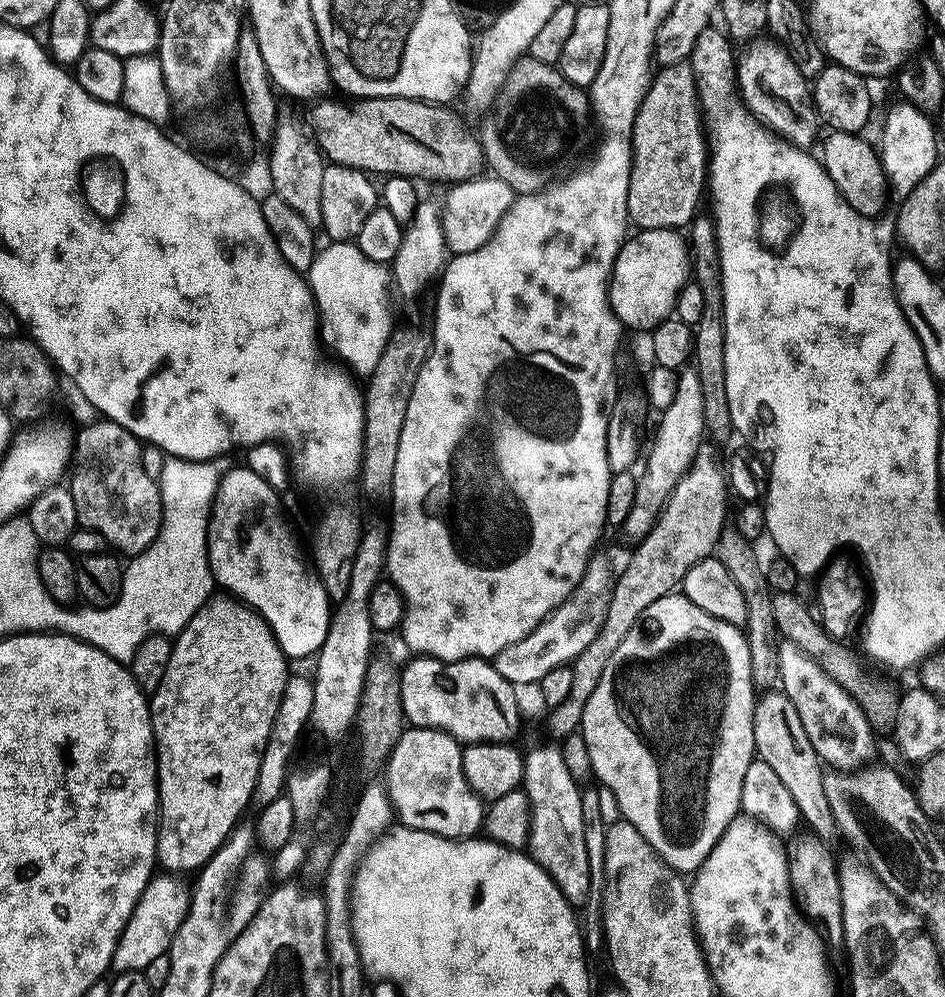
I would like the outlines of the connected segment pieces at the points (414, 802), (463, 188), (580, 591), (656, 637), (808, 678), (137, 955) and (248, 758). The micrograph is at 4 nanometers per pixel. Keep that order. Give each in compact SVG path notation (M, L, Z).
M410 726L399 733L393 746L386 766L384 785L399 823L403 827L426 830L427 833L438 834L448 839L473 837L483 825L486 808L483 799L470 788L463 772L461 743L436 728Z
M495 178L480 179L453 183L446 202L443 201L441 220L444 226L444 247L449 253L461 256L477 252L495 234L496 227L510 210L514 199L512 188Z
M588 563L578 586L551 615L547 616L526 638L520 639L493 657L492 663L498 672L511 682L513 687L522 688L528 684L538 684L550 670L575 660L596 638L605 620L615 579L616 574L612 570L608 573L608 588L596 588L596 572L592 572L592 566Z
M671 594L658 598L657 601L650 603L646 610L642 610L641 616L634 622L634 626L631 626L630 632L610 656L598 680L598 686L582 710L582 716L578 720L578 732L584 736L586 749L589 750L591 775L595 779L598 778L597 781L601 785L609 787L614 792L621 817L628 820L630 826L634 826L634 830L638 830L638 834L646 838L646 842L650 842L653 850L675 872L695 873L696 869L702 866L702 862L706 862L710 850L714 850L718 838L722 838L730 822L741 815L742 778L746 778L746 770L750 770L756 756L754 716L757 699L758 692L753 685L750 670L750 646L747 635L737 625L722 622L706 614L706 610L698 610L698 606L694 606L694 602L690 602L682 594Z
M781 639L775 645L774 655L780 671L779 687L794 704L810 746L819 759L825 765L843 770L855 770L865 765L869 761L867 759L875 754L876 744L872 741L874 733L872 725L868 723L868 716L854 697L838 686L838 682L834 682L834 678L822 670L820 663L812 660L794 642Z
M159 875L148 881L127 920L127 926L120 934L112 955L111 969L115 973L126 971L147 971L148 966L156 959L165 955L168 944L171 943L172 934L177 926L184 920L187 912L188 896L173 877Z
M227 594L213 595L187 626L175 633L161 684L150 696L158 797L155 863L159 867L161 864L165 873L200 870L241 823L240 815L250 804L284 681L290 675L287 663L268 624L248 605Z

